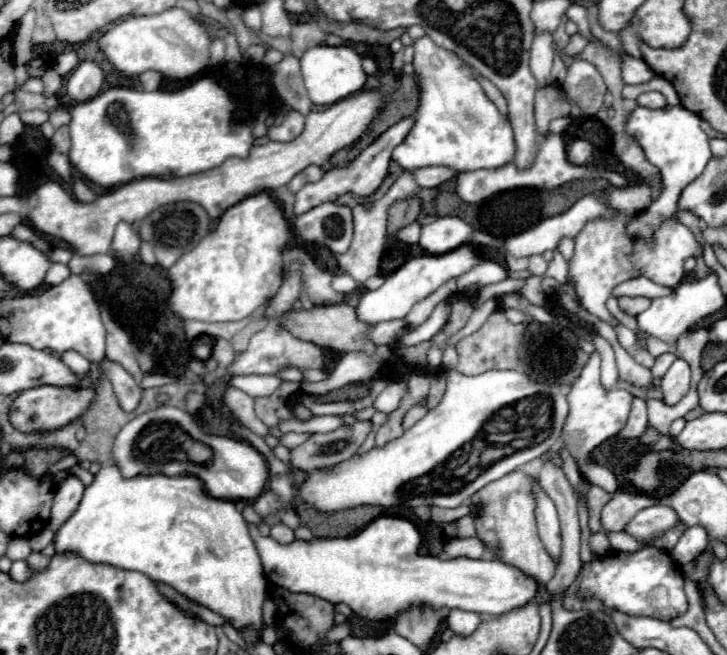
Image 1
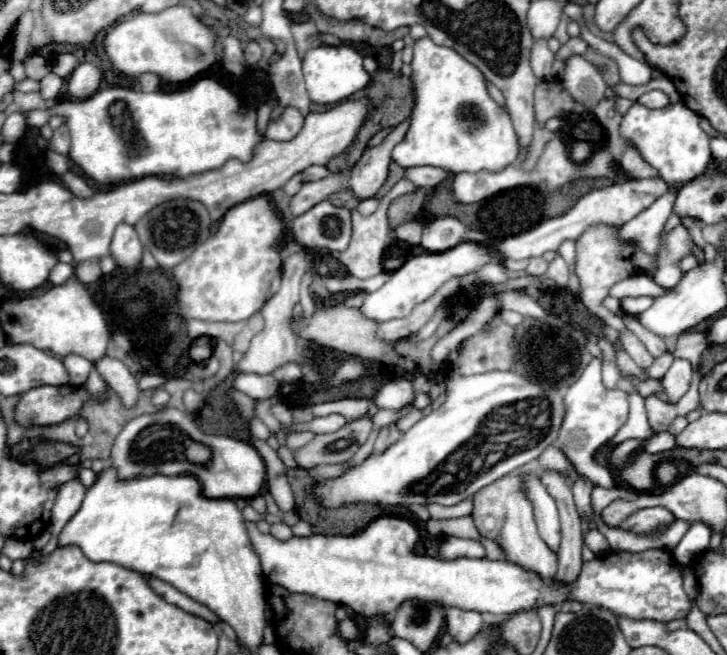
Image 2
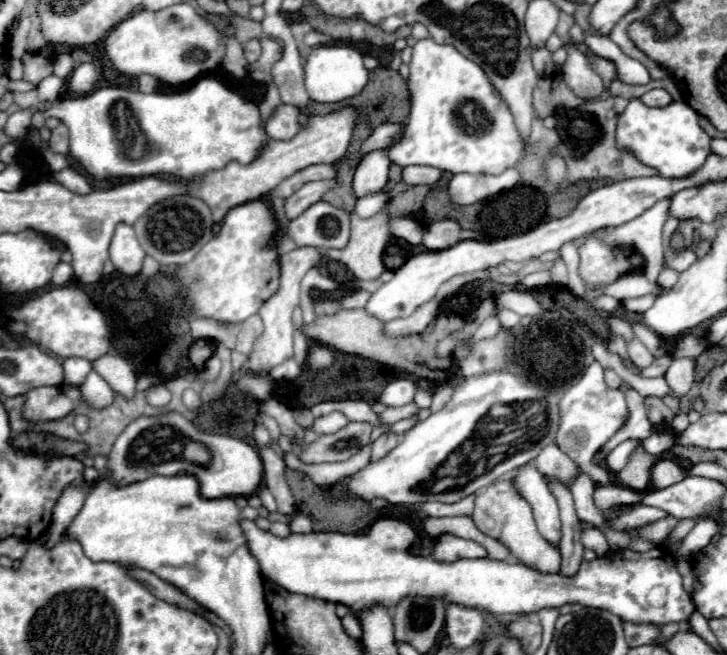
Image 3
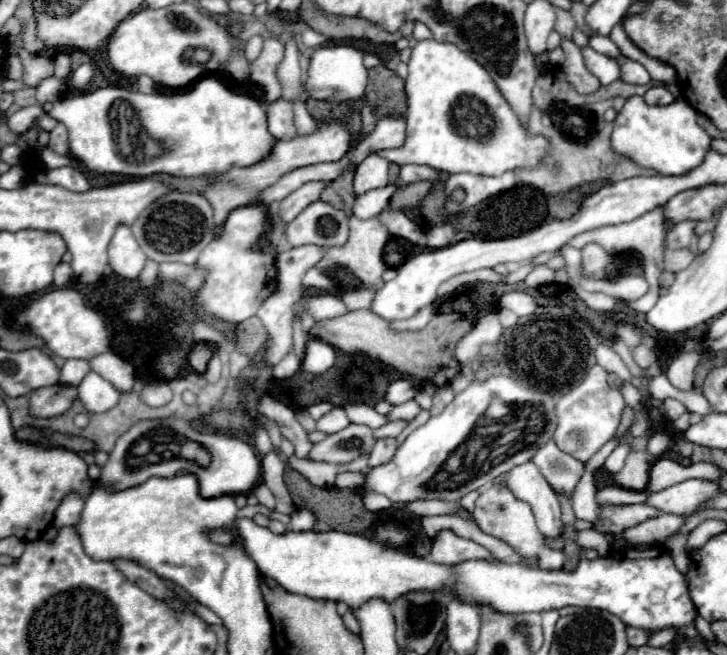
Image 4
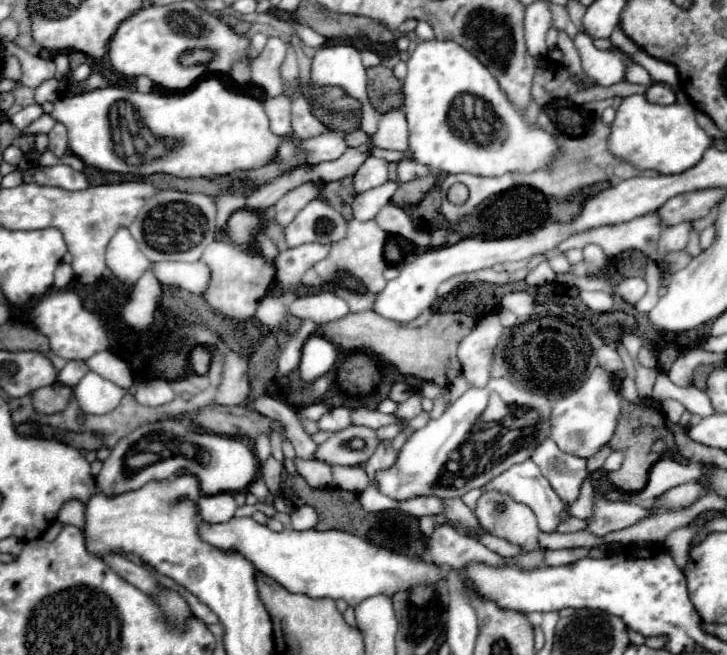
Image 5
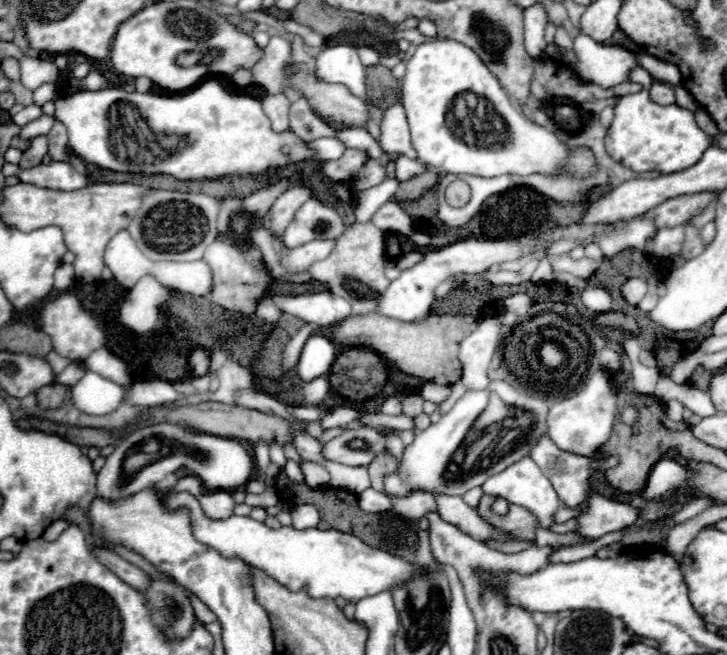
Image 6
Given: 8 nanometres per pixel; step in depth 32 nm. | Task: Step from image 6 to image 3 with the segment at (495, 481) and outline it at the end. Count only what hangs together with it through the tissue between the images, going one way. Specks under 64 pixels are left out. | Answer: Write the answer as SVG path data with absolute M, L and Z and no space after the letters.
M524 466L516 472L514 480L520 496L524 496L534 510L534 520L542 538L548 544L558 546L560 542L558 504L556 504L556 498L548 492L548 486L544 484L544 476L536 468Z

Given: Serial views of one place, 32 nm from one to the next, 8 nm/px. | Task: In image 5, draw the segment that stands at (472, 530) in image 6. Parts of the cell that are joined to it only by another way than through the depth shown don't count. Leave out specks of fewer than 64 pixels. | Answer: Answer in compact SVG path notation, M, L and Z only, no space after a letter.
M444 500L444 504L446 504L446 512L444 512L446 518L450 518L450 520L458 520L458 522L462 522L464 526L468 526L470 530L484 532L484 530L480 528L480 524L478 524L474 512L472 512L462 500Z

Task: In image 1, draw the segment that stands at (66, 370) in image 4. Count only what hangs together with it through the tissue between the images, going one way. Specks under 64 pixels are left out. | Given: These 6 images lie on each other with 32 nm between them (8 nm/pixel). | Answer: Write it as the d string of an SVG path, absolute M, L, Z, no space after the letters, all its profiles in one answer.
M74 350L64 352L60 358L62 358L62 362L68 364L68 366L72 368L72 372L76 372L78 376L84 376L84 374L90 372L90 362L88 362L84 356L80 356L78 352L74 352Z

